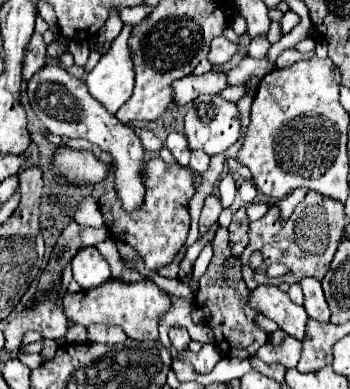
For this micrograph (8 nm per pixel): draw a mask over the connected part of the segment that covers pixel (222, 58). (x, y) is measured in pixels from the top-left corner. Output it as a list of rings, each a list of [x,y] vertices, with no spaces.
[[[223,36],[213,38],[213,40],[211,40],[211,50],[209,50],[209,60],[211,60],[215,66],[219,66],[219,64],[227,62],[227,60],[235,54],[235,50],[237,50],[237,44],[229,42],[227,38],[223,38]]]

